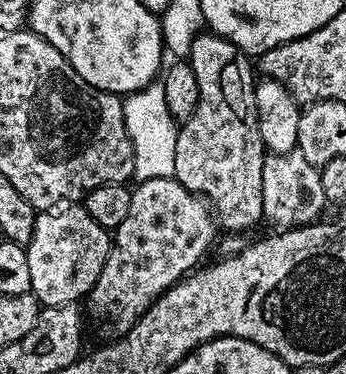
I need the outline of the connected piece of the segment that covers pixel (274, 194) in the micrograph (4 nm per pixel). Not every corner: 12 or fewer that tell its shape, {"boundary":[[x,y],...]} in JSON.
{"boundary":[[297,150],[267,155],[263,217],[278,230],[328,208],[319,168]]}

